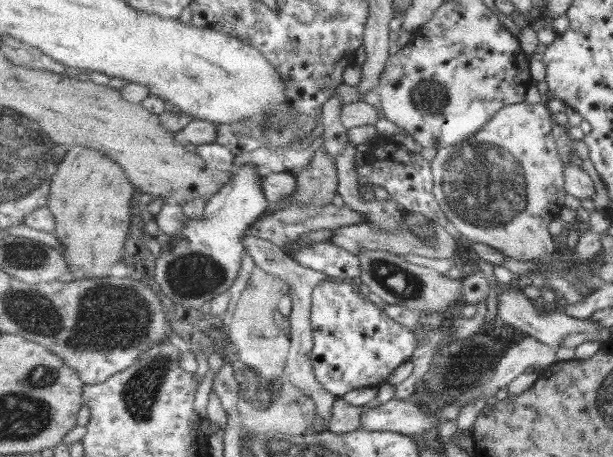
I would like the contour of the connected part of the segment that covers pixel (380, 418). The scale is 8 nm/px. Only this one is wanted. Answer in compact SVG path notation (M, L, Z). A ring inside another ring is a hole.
M396 400L364 410L360 423L365 431L392 431L406 436L421 437L429 429L436 428L438 419L424 413L412 400Z

